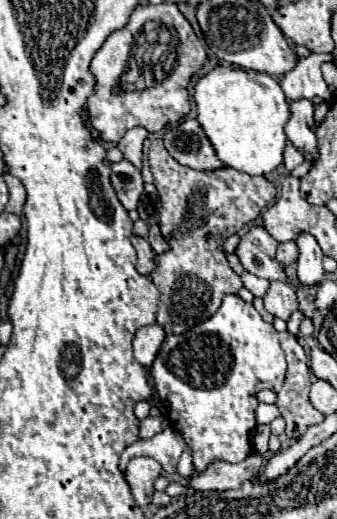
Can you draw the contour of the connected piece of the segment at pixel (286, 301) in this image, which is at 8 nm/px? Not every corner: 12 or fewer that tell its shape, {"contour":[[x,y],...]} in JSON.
{"contour":[[273,281],[265,295],[265,309],[287,321],[299,307],[295,291]]}

